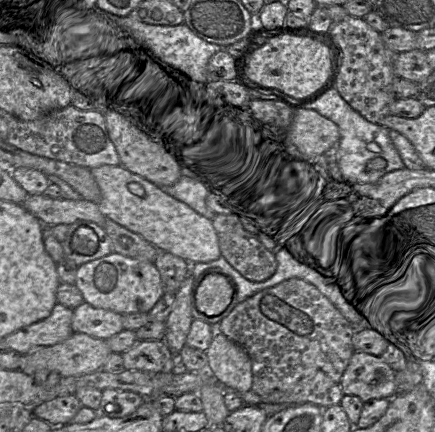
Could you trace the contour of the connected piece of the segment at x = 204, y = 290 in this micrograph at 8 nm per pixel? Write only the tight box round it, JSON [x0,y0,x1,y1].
[196,268,235,316]

